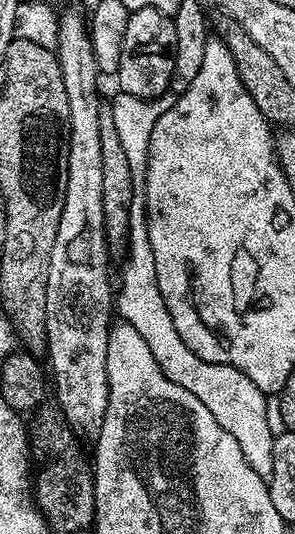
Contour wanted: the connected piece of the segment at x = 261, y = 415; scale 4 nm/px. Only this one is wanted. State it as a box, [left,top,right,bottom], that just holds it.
[115,201,275,480]

